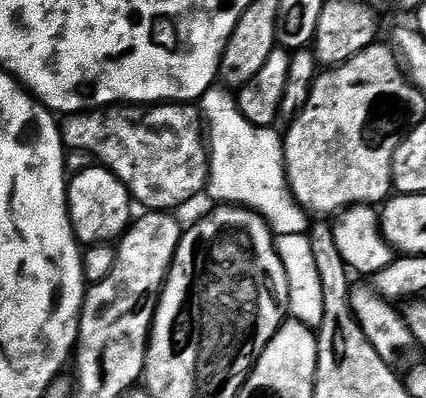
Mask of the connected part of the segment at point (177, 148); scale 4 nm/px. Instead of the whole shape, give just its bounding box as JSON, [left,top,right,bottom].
[60,103,208,210]

